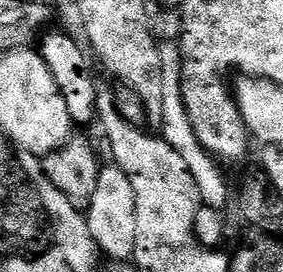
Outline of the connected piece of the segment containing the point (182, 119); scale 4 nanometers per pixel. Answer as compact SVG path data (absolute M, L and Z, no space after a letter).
M163 42L161 48L160 61L164 69L164 117L160 128L161 138L165 139L168 145L172 145L172 149L176 149L176 153L180 153L180 157L184 157L184 161L188 161L188 169L196 181L203 204L215 209L222 209L226 198L229 195L231 198L232 191L231 188L230 191L226 188L226 179L222 176L223 168L218 160L202 147L194 132L193 121L189 119L189 109L183 95L183 63L179 44Z

